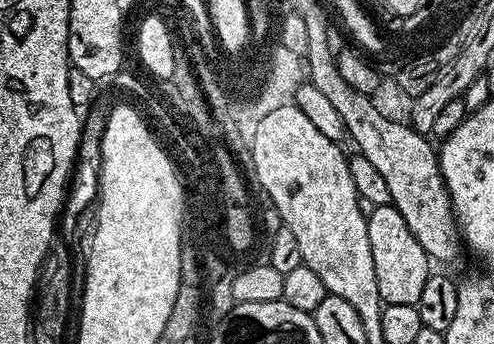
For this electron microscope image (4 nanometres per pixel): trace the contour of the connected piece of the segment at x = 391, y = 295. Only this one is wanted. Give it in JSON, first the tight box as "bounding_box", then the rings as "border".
{"bounding_box":[368,204,430,305],"border":[[[393,204],[378,205],[368,218],[370,251],[374,255],[374,275],[378,279],[378,291],[384,305],[406,303],[416,305],[422,299],[422,287],[430,276],[430,258],[421,243],[411,234],[406,220]]]}

